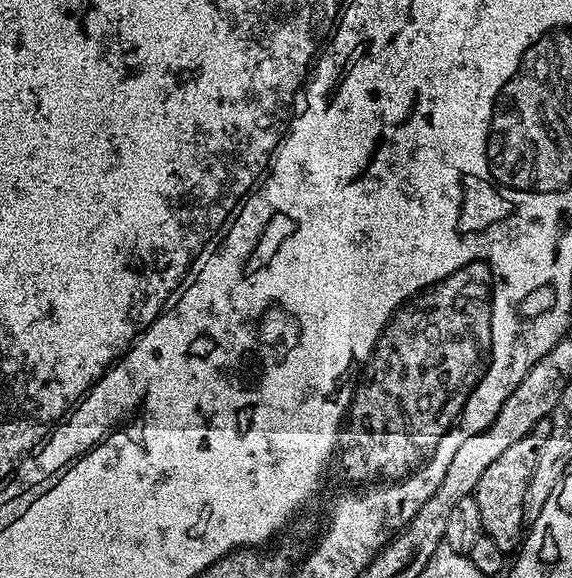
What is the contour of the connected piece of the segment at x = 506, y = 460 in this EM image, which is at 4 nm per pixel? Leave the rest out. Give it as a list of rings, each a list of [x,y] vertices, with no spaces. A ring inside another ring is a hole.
[[[550,418],[540,420],[524,440],[512,444],[495,462],[480,476],[480,484],[476,484],[473,497],[480,508],[482,533],[491,538],[507,556],[513,555],[521,546],[524,537],[524,527],[527,525],[524,512],[524,492],[528,492],[528,480],[536,468],[536,460],[540,456],[540,448],[544,448],[544,440],[552,432]]]

